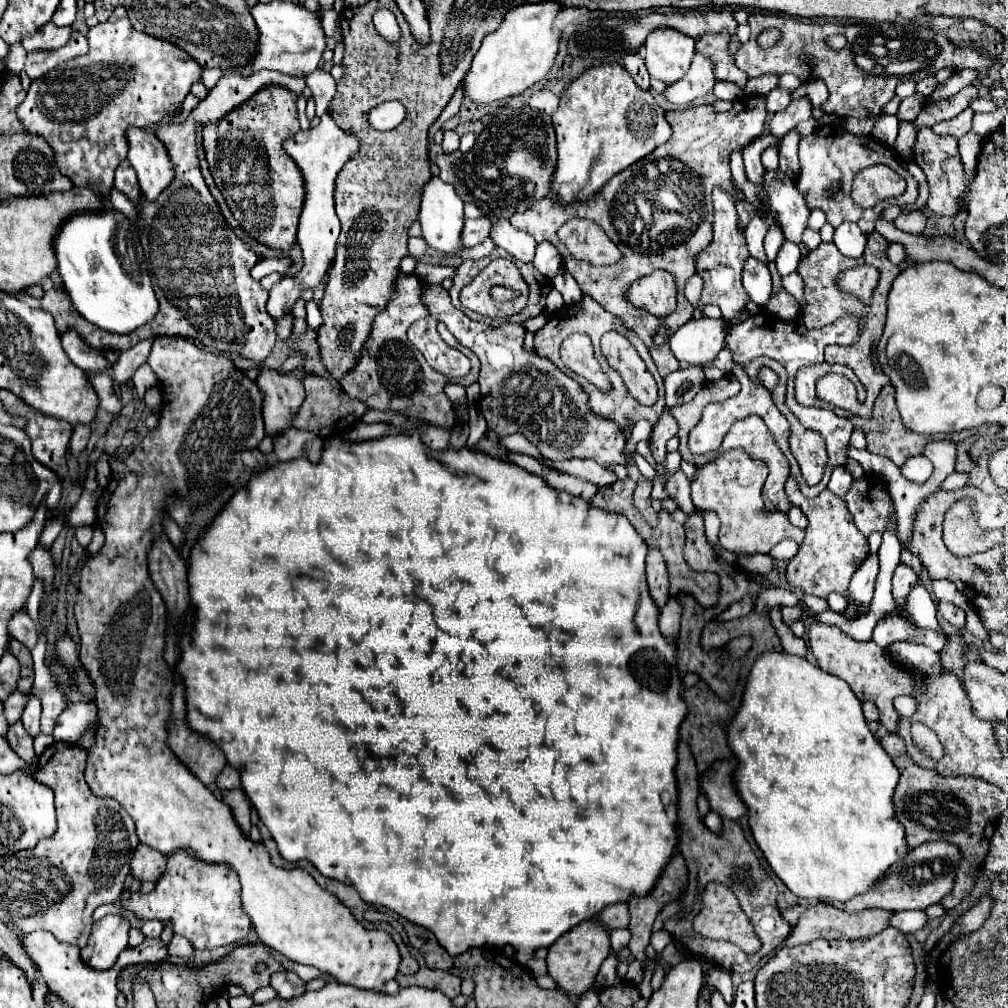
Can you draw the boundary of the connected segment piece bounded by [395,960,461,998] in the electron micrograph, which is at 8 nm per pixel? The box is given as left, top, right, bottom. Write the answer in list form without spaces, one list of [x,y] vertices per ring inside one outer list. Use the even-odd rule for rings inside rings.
[[[419,960],[419,972],[411,974],[411,976],[403,976],[397,974],[395,980],[399,982],[401,988],[407,986],[425,986],[425,988],[439,988],[441,992],[445,992],[449,998],[457,998],[459,996],[459,986],[461,986],[461,978],[453,976],[451,972],[445,970],[431,970],[423,964],[423,960]]]

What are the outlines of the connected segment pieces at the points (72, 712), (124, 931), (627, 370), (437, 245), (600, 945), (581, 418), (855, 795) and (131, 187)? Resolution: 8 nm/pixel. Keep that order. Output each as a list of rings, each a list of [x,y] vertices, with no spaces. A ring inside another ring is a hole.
[[[77,702],[69,704],[67,710],[59,716],[55,726],[55,740],[75,744],[85,736],[85,732],[99,730],[99,716],[97,706],[93,702]]]
[[[107,914],[93,924],[93,932],[89,936],[89,944],[81,948],[81,958],[99,970],[109,970],[117,956],[127,948],[127,934],[129,934],[129,920]]]
[[[607,332],[601,338],[601,354],[607,364],[623,378],[627,390],[635,396],[637,402],[652,406],[658,398],[658,388],[638,352],[617,332]]]
[[[431,178],[423,188],[421,198],[421,210],[419,210],[419,222],[423,228],[423,238],[427,246],[441,254],[457,254],[463,250],[461,244],[461,228],[465,224],[463,216],[463,200],[455,194],[451,184],[445,184],[441,178]]]
[[[595,920],[583,922],[581,926],[565,932],[559,940],[555,940],[549,946],[549,954],[547,954],[549,976],[557,982],[557,986],[563,992],[581,996],[581,994],[585,994],[587,990],[593,988],[599,966],[609,956],[609,952],[611,952],[611,944],[609,944],[607,928],[603,924],[599,924],[599,922],[595,922]]]
[[[427,284],[423,296],[431,318],[445,322],[459,344],[469,348],[481,360],[479,410],[487,420],[487,426],[501,438],[519,432],[537,446],[543,458],[553,462],[589,458],[605,468],[611,464],[633,464],[633,454],[625,454],[627,438],[623,430],[617,428],[613,420],[605,420],[589,408],[589,396],[585,396],[577,380],[563,374],[551,360],[537,356],[535,350],[527,352],[523,348],[525,328],[521,324],[491,328],[483,322],[473,322],[461,310],[453,308],[449,294],[441,286]],[[505,410],[509,410],[509,414],[505,414]]]
[[[769,652],[763,654],[755,666],[751,668],[745,694],[743,694],[743,704],[733,718],[729,726],[729,746],[739,758],[739,768],[735,772],[735,784],[737,790],[743,798],[743,802],[749,808],[749,826],[755,836],[755,842],[759,844],[761,852],[765,854],[765,860],[773,868],[773,872],[783,880],[783,884],[799,898],[807,900],[837,900],[837,902],[847,902],[857,894],[869,892],[869,888],[875,888],[879,880],[885,878],[889,868],[905,858],[909,852],[909,846],[905,846],[905,830],[901,828],[901,822],[895,820],[895,808],[893,808],[893,792],[899,784],[901,772],[897,766],[893,766],[891,756],[881,748],[881,742],[873,736],[873,732],[867,726],[867,720],[863,716],[861,702],[845,684],[845,680],[823,672],[821,668],[813,666],[809,660],[793,656],[793,654],[777,654]]]
[[[123,160],[119,164],[117,172],[115,172],[115,188],[119,188],[121,192],[125,192],[131,198],[131,202],[137,202],[137,198],[141,196],[135,170],[131,168],[131,164],[127,160]]]

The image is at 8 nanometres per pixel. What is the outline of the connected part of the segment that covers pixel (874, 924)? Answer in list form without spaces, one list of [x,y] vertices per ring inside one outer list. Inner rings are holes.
[[[817,902],[811,906],[799,920],[799,924],[793,928],[791,936],[785,940],[783,946],[799,946],[799,944],[809,944],[811,940],[825,938],[825,940],[859,940],[859,938],[869,938],[875,936],[875,932],[881,932],[889,928],[889,918],[893,916],[891,910],[881,910],[881,908],[867,908],[861,912],[845,912],[841,908],[835,908],[825,902]]]

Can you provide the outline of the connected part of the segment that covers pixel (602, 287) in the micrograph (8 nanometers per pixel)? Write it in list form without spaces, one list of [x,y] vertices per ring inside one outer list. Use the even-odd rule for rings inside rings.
[[[745,96],[735,102],[733,110],[729,112],[715,112],[711,104],[695,106],[691,110],[673,110],[667,112],[665,118],[673,130],[671,140],[655,148],[653,154],[645,156],[643,160],[631,164],[617,176],[613,176],[607,186],[589,202],[589,204],[569,204],[569,206],[553,206],[549,200],[543,198],[533,204],[523,214],[513,214],[509,218],[511,226],[531,234],[537,242],[549,240],[553,242],[563,258],[563,268],[575,276],[581,290],[597,300],[607,312],[619,316],[623,324],[633,330],[639,340],[645,342],[653,362],[661,376],[667,376],[679,368],[679,360],[673,358],[669,344],[653,346],[653,334],[665,326],[669,334],[673,334],[679,326],[683,326],[693,316],[693,306],[683,296],[683,286],[689,276],[695,274],[695,258],[701,248],[709,246],[713,238],[713,202],[711,192],[715,186],[723,188],[733,200],[737,198],[731,186],[731,170],[729,170],[729,156],[735,150],[743,150],[751,144],[757,136],[761,136],[765,128],[765,96]],[[661,188],[661,192],[671,192],[675,196],[675,212],[657,210],[653,208],[653,192]],[[641,214],[653,214],[653,224],[647,224]],[[571,218],[587,218],[599,224],[605,234],[617,244],[623,252],[623,258],[613,266],[593,266],[583,260],[575,260],[565,246],[557,238],[557,230]],[[655,270],[667,270],[675,276],[677,282],[677,310],[665,318],[657,318],[651,312],[645,312],[633,306],[627,300],[627,288],[631,282],[637,282],[641,276],[649,276]]]

